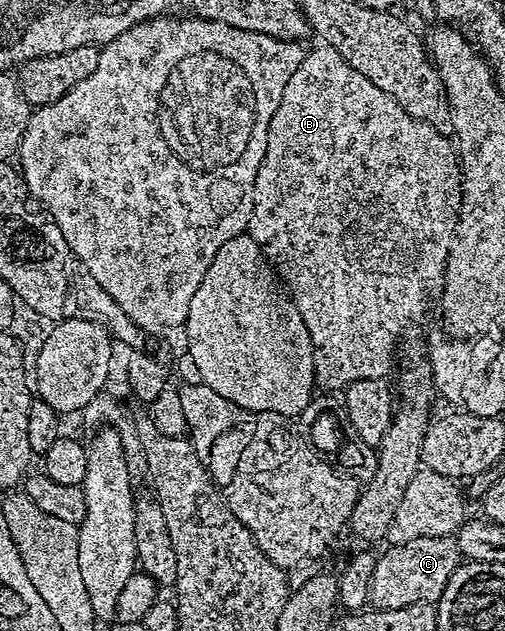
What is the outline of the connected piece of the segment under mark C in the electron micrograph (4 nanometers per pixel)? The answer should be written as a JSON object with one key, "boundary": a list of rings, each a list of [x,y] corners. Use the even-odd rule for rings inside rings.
{"boundary":[[[453,536],[420,538],[401,546],[390,545],[388,549],[385,555],[382,553],[377,559],[369,589],[369,602],[375,610],[398,610],[407,608],[407,604],[420,602],[436,604],[443,596],[443,588],[447,588],[447,580],[451,580],[463,558]]]}

